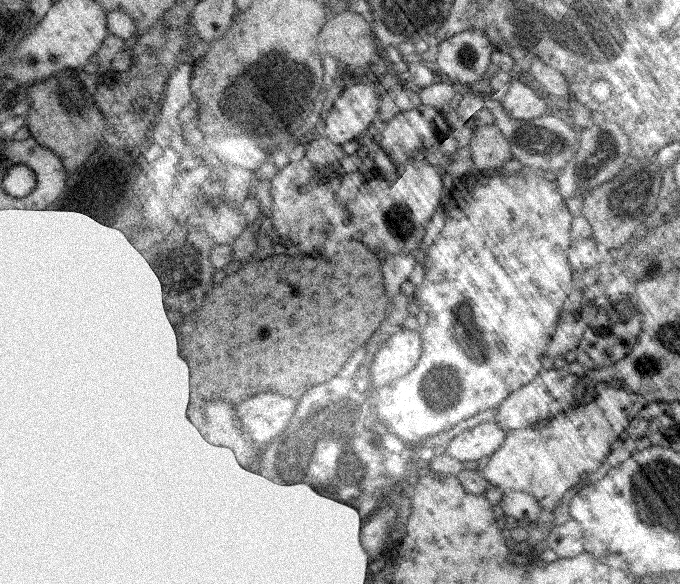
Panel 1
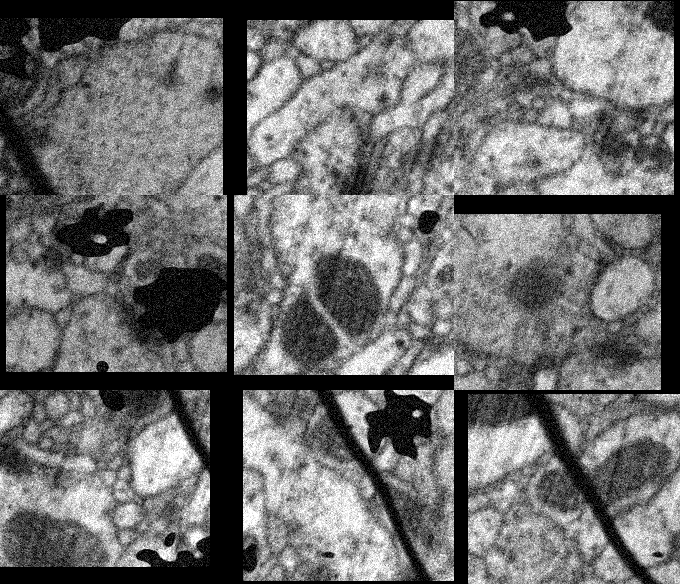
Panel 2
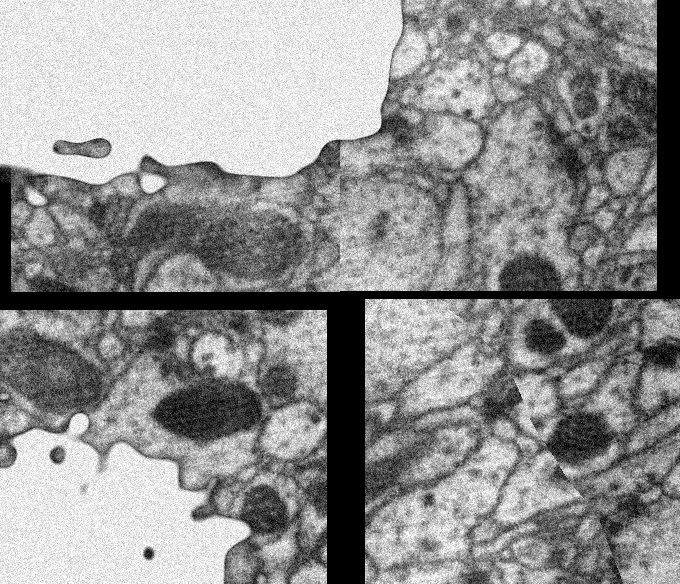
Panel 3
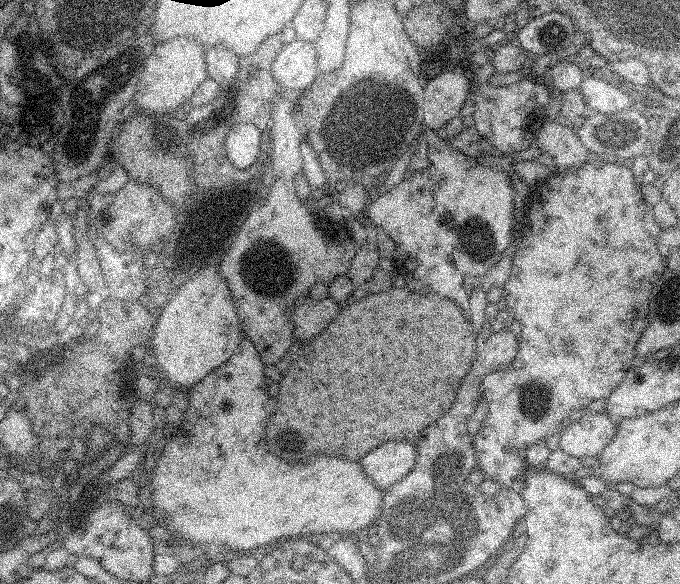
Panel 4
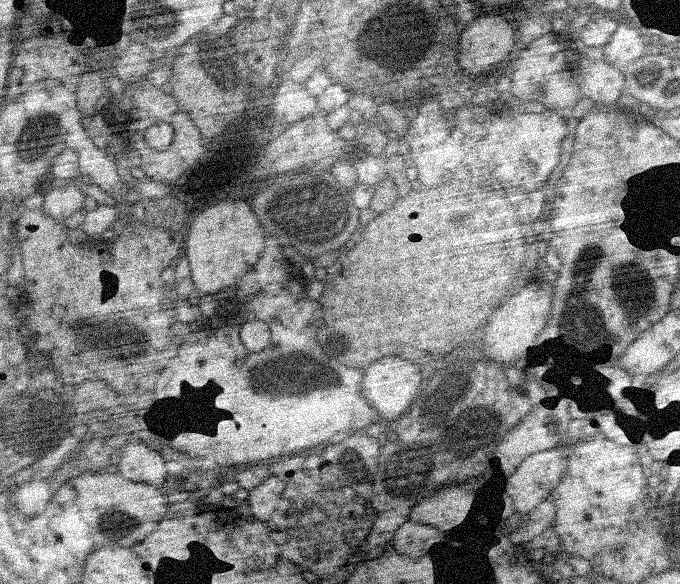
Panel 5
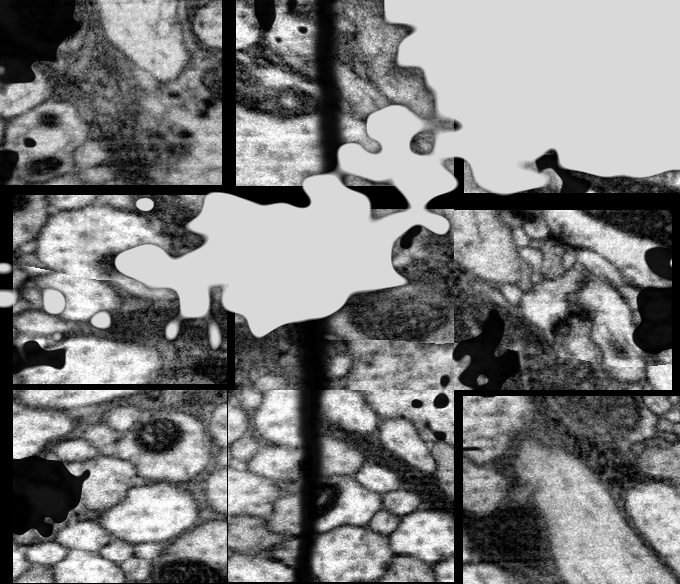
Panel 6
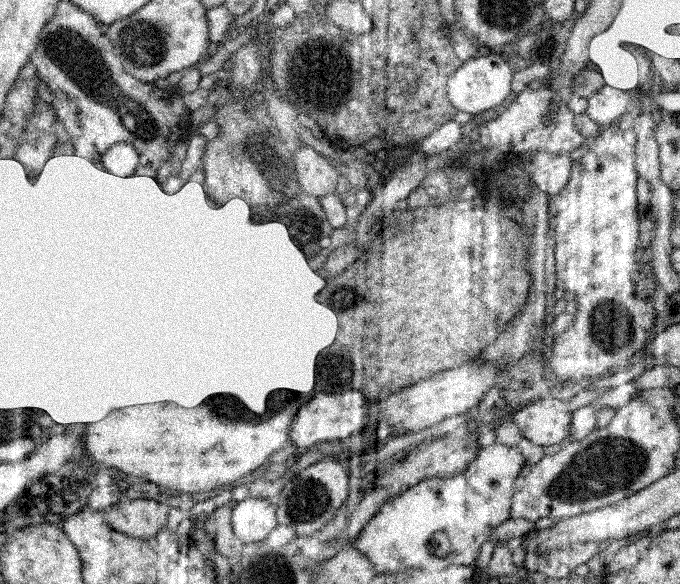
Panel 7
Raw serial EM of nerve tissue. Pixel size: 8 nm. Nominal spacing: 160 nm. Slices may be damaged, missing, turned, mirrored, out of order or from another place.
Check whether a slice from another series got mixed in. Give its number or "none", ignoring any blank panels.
6

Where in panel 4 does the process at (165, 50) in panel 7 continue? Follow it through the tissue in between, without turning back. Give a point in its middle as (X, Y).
(176, 68)

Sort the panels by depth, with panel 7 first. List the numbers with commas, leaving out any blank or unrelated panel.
7, 3, 2, 5, 1, 4

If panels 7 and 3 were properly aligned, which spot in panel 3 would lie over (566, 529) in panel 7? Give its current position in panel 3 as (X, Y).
(561, 522)

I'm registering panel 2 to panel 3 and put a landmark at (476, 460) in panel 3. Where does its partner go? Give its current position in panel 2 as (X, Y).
(252, 85)

